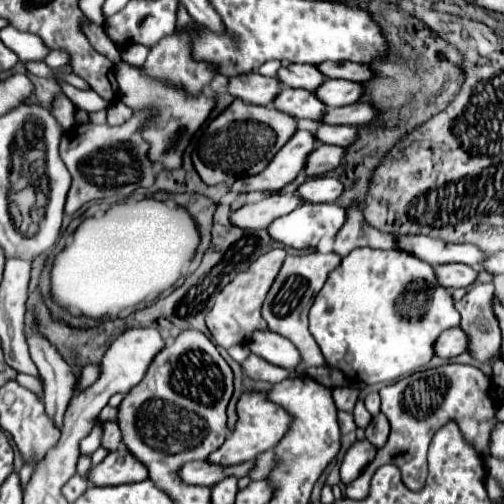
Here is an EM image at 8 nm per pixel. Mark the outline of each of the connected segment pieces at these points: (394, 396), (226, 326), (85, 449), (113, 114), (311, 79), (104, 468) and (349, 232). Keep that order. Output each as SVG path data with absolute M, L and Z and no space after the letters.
M445 364L439 368L429 368L423 372L415 372L391 386L381 388L379 390L381 412L387 416L391 424L389 442L377 450L375 460L361 472L361 478L357 478L357 482L346 485L346 497L352 500L365 500L369 496L369 486L371 486L371 478L375 470L379 466L393 464L393 460L399 454L421 452L425 456L431 442L431 432L437 432L449 420L457 420L461 426L461 432L465 434L465 440L483 458L489 458L491 432L499 424L499 420L495 418L499 404L491 398L489 392L493 392L491 376L483 374L475 366L465 366L465 364Z
M283 248L263 254L261 258L257 258L257 262L253 262L249 266L249 270L237 274L231 282L215 292L213 308L205 316L207 328L209 328L215 344L223 346L225 350L231 346L237 346L237 344L247 344L255 330L267 328L267 322L261 318L261 304L263 304L265 294L269 292L269 286L277 278L277 274L285 262L285 256L287 254Z
M95 426L79 444L79 454L81 456L91 456L99 448L99 438L101 438L101 428Z
M121 100L111 102L109 108L107 108L107 124L111 124L111 126L123 124L123 122L127 122L131 116L133 116L133 110L127 108Z
M289 64L287 68L279 68L277 78L293 88L303 88L303 90L317 90L325 82L325 74L319 72L317 66L309 64Z
M125 446L121 450L107 454L105 460L91 468L89 480L95 486L119 486L119 484L131 484L131 482L143 482L149 478L149 472Z
M353 202L347 208L347 224L335 236L333 252L339 256L347 256L353 248L369 246L369 248L395 248L391 234L379 232L373 228L361 214L361 204Z

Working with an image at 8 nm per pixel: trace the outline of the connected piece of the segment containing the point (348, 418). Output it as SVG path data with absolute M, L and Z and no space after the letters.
M339 412L339 428L341 428L341 436L353 432L357 426L353 422L353 414L347 414L347 412Z

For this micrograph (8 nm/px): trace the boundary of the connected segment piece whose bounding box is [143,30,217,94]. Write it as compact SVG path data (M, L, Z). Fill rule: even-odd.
M175 30L173 34L161 38L151 50L149 56L145 60L143 70L149 76L159 76L159 78L167 78L179 86L183 86L189 94L197 94L201 92L205 86L209 86L209 82L213 80L213 76L217 76L217 68L205 60L195 60L193 58L193 42L191 42L191 34L185 34L185 30Z

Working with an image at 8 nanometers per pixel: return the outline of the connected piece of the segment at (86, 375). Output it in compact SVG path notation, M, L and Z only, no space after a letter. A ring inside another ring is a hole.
M87 364L79 374L79 382L77 382L79 390L91 386L99 378L99 374L101 374L101 364Z

